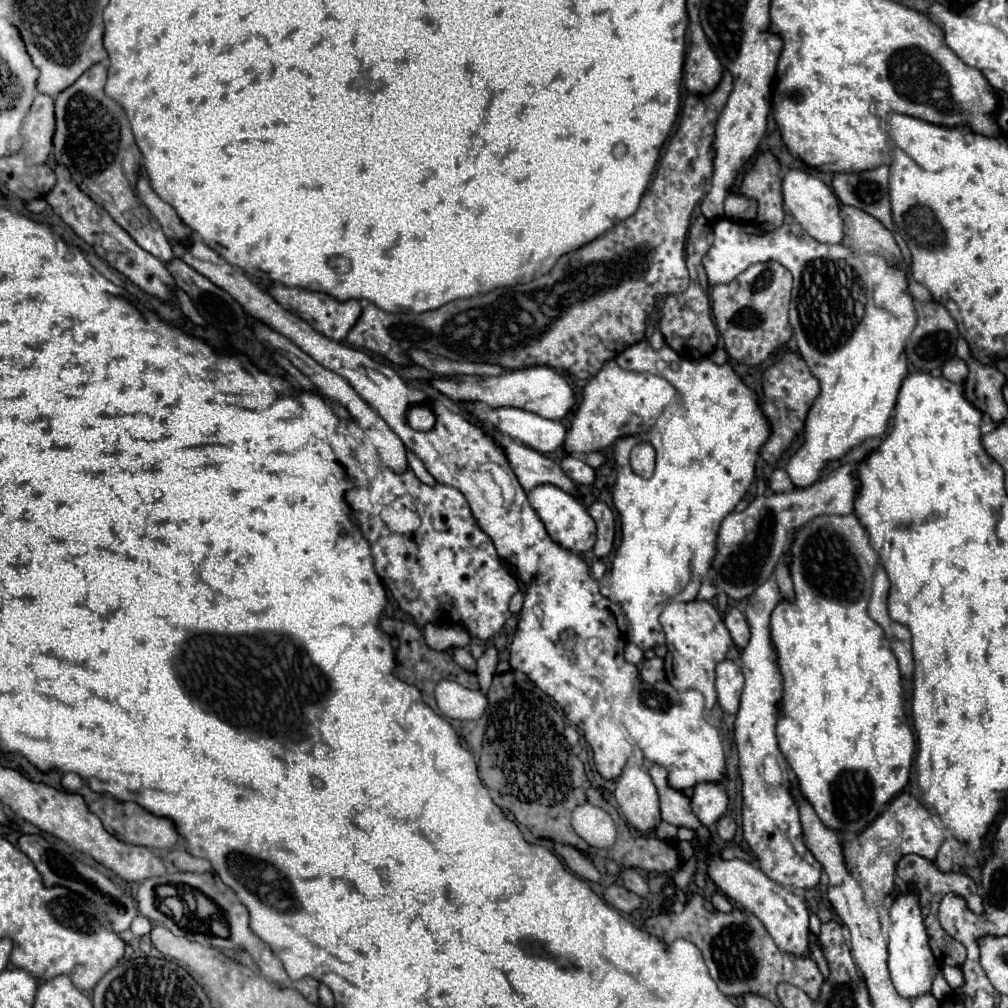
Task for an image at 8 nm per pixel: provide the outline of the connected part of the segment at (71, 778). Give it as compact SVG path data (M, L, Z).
M66 773L66 775L62 777L62 787L68 789L68 793L76 793L82 785L84 785L84 781L82 781L76 773Z

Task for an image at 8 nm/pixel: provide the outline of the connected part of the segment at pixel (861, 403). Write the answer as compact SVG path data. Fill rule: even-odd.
M720 219L714 225L714 243L704 255L704 269L710 285L730 283L752 263L778 261L794 275L792 301L790 301L790 325L800 349L802 359L820 381L820 395L808 411L804 423L804 443L788 459L786 473L796 489L806 489L820 479L822 469L830 461L840 461L850 449L870 437L880 437L886 431L888 419L896 405L896 397L902 379L908 373L908 359L904 355L904 341L916 327L914 301L908 295L908 279L904 271L886 265L876 255L852 255L844 245L826 245L812 239L798 223L784 223L770 233L754 233L752 225L736 223L732 219ZM860 307L864 307L866 319L860 321Z

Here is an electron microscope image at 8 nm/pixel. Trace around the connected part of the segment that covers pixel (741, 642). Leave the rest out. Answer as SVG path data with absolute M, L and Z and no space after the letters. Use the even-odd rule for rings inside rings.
M730 609L728 615L724 617L724 623L732 635L732 641L742 649L750 639L750 627L748 627L746 617L738 609Z

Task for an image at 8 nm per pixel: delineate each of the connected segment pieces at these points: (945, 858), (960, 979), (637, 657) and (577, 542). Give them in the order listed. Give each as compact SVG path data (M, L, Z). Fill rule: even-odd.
M942 843L940 851L938 851L938 857L936 857L936 867L944 873L948 873L952 869L952 849L950 849L950 843Z
M944 967L942 975L944 975L944 979L948 981L948 985L952 989L958 989L964 983L964 975L962 975L962 971L958 967Z
M628 643L626 649L624 649L624 659L630 661L630 663L634 663L634 665L640 665L640 663L644 661L644 653L642 653L642 649L636 647L634 643Z
M550 483L534 487L527 494L527 497L532 509L536 511L536 515L544 523L548 535L552 537L552 541L556 541L558 545L562 545L564 549L570 549L574 553L582 553L582 551L588 551L588 549L594 547L594 543L596 543L596 525L594 525L592 517L588 515L588 509L576 497L562 491L560 487L552 487Z

